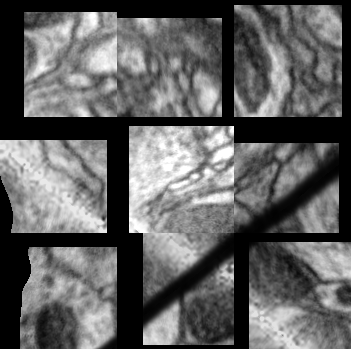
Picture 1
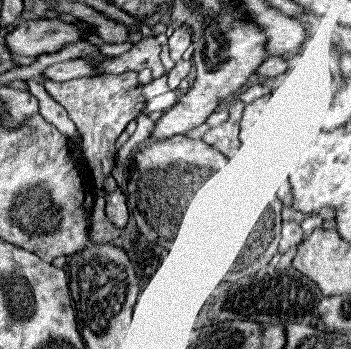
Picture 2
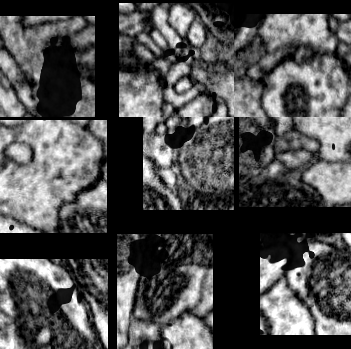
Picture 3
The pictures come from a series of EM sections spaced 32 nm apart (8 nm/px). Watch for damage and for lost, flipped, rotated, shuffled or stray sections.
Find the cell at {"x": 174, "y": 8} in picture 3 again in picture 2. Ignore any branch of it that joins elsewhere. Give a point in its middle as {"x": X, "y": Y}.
{"x": 180, "y": 40}

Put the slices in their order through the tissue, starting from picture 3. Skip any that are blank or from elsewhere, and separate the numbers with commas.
3, 1, 2

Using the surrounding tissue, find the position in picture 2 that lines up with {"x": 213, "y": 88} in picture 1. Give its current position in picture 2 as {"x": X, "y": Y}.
{"x": 183, "y": 43}

